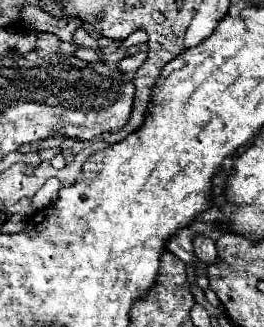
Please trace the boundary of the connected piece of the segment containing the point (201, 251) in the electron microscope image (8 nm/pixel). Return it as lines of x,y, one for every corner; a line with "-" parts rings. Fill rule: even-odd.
195,235
193,237
193,253
197,255
197,259
201,259
205,263
213,263
217,259
215,243
207,235

